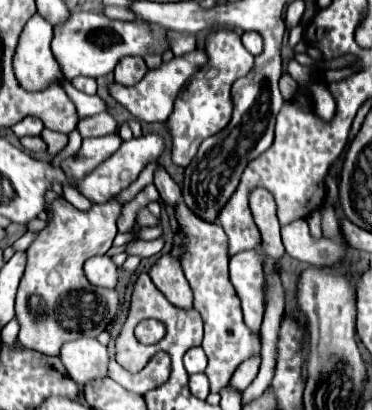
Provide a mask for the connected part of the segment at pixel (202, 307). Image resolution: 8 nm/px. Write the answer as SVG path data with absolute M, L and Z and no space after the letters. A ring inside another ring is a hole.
M184 202L176 208L176 218L180 224L180 234L176 236L174 244L186 242L188 246L188 254L182 258L182 270L194 292L194 308L204 320L204 340L201 347L208 358L206 376L212 384L212 392L218 392L230 382L238 364L260 350L260 338L246 328L240 300L230 284L226 252L228 240L222 226L200 218Z

